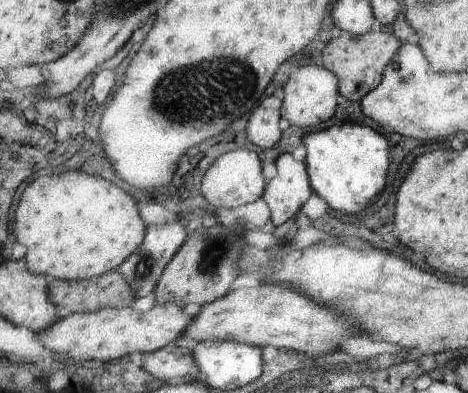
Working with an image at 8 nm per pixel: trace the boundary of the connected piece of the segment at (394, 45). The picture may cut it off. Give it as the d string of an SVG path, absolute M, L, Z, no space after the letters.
M385 29L379 32L369 31L360 37L344 31L327 42L321 55L322 66L338 76L341 95L347 96L349 100L362 100L366 94L382 83L386 68L398 54L402 45L398 36Z

